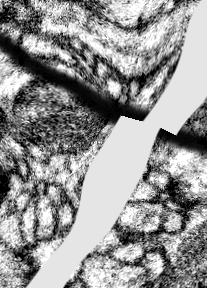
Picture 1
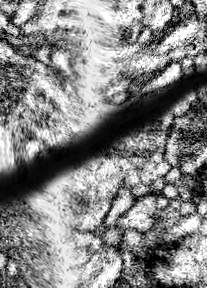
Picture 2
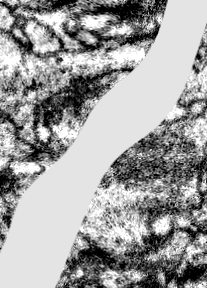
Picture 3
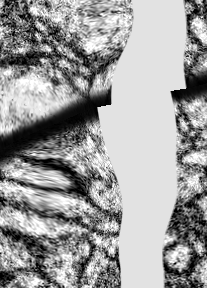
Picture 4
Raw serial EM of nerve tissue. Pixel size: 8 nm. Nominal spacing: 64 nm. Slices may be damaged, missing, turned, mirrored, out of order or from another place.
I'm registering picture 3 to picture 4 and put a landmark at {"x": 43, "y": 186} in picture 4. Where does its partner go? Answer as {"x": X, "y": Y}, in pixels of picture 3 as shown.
{"x": 161, "y": 232}

